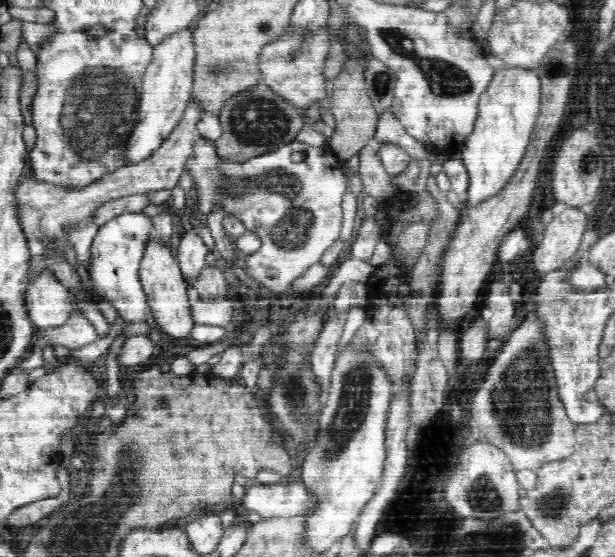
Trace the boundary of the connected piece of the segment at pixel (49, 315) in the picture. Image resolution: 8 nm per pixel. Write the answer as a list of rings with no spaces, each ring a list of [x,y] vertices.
[[[43,273],[27,290],[26,308],[39,329],[63,325],[74,306],[73,297],[53,274]]]

